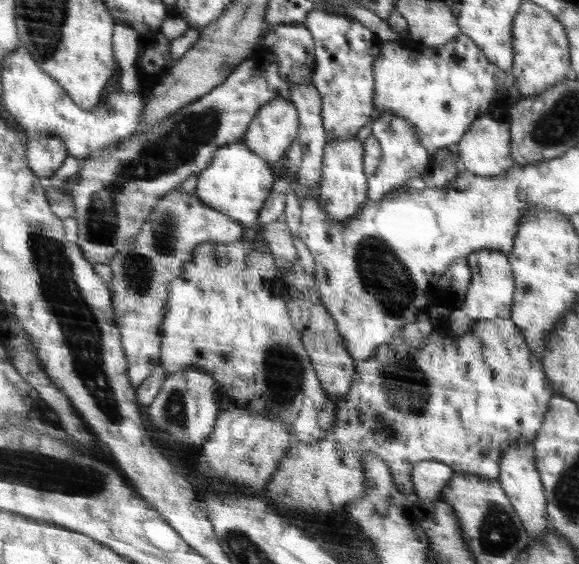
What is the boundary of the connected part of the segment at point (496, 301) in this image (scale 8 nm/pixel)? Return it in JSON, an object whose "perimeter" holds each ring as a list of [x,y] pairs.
{"perimeter":[[[480,249],[466,258],[472,272],[465,300],[460,308],[452,308],[448,318],[452,335],[462,336],[474,330],[476,321],[494,318],[508,319],[511,316],[516,283],[508,255],[494,249]]]}

